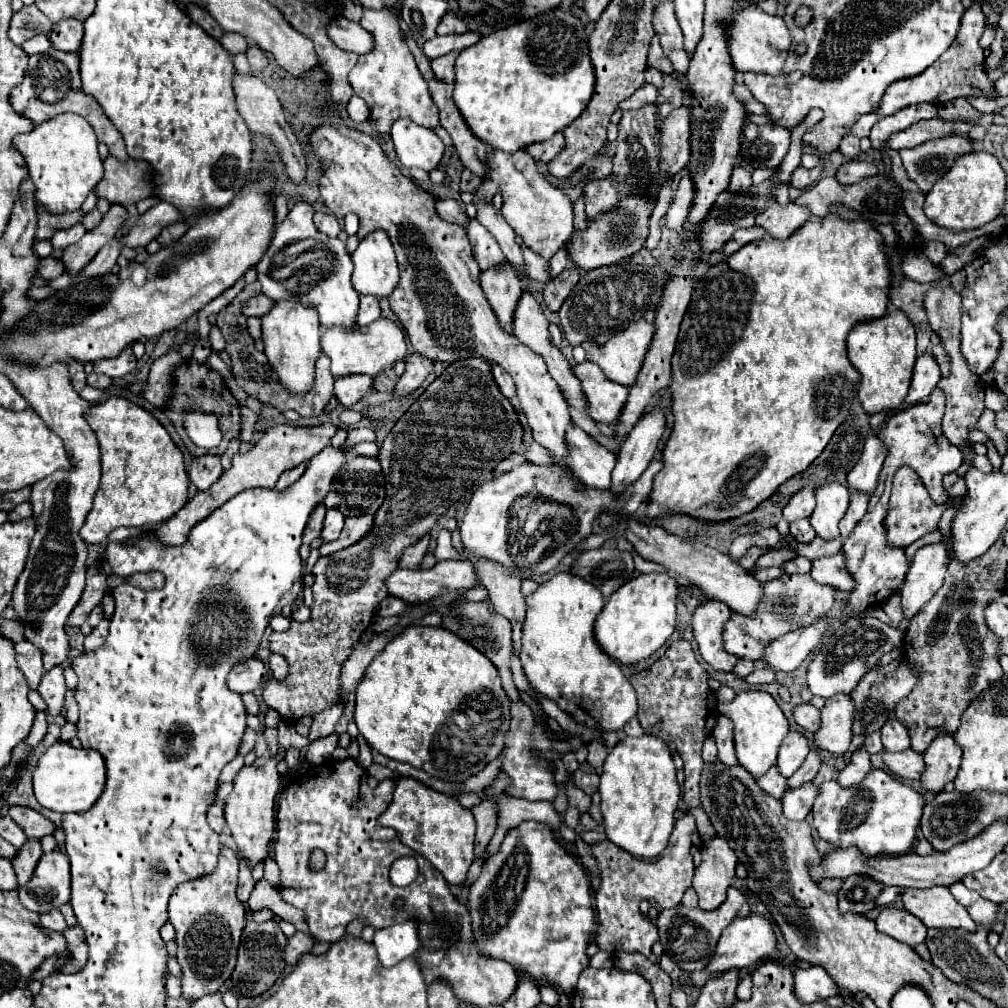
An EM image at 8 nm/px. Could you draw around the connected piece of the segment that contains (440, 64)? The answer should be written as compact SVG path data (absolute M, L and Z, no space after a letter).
M452 51L452 53L442 55L442 57L438 57L438 59L432 61L432 71L436 73L438 79L444 79L446 83L454 82L456 57L458 57L458 53Z

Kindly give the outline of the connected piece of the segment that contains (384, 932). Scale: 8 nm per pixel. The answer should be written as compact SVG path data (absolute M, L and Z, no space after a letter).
M410 917L402 923L378 929L374 935L374 945L378 949L378 959L384 967L394 967L402 959L416 955L416 951L420 949L418 919Z

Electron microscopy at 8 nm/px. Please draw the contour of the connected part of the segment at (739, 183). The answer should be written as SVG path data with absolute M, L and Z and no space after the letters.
M736 167L732 171L732 177L730 177L730 191L742 191L742 189L750 189L752 185L752 177L748 171L744 171L742 167Z

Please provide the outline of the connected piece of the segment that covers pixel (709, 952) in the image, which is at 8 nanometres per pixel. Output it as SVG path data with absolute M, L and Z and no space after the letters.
M736 887L728 889L728 899L712 911L704 911L704 909L690 909L686 905L676 905L672 909L662 909L656 925L658 925L658 935L660 935L660 943L664 947L664 953L676 961L680 965L680 969L692 973L692 971L700 971L710 963L710 957L714 957L714 949L718 945L718 937L720 933L730 925L730 921L734 917L746 917L750 913L750 907L746 903L746 897L742 895L742 891L738 891Z

